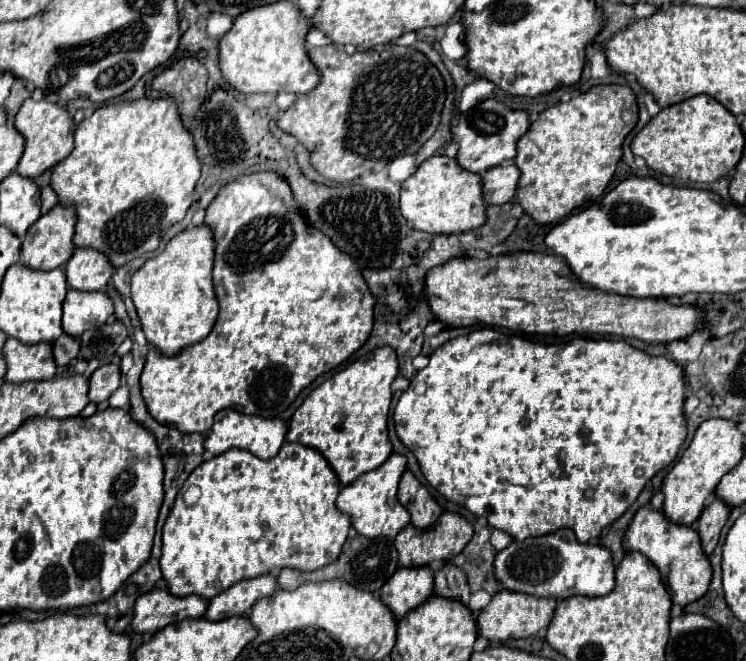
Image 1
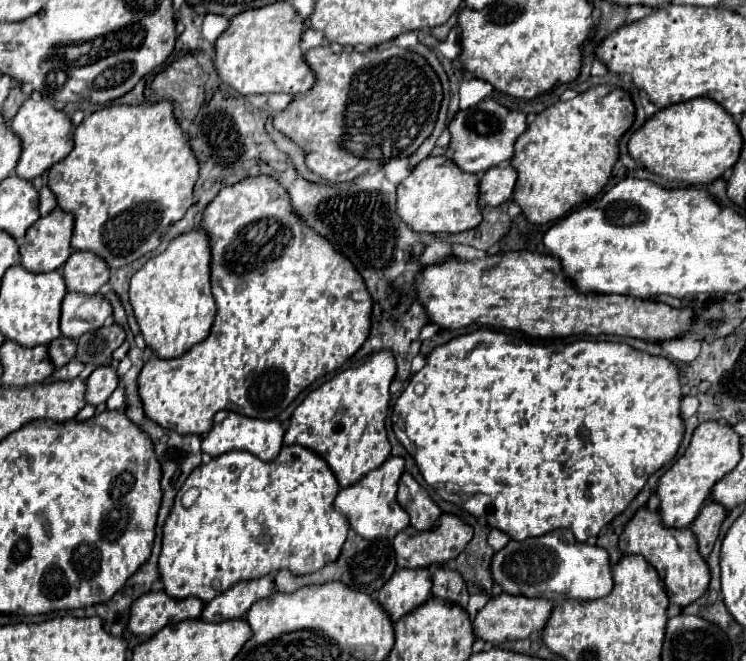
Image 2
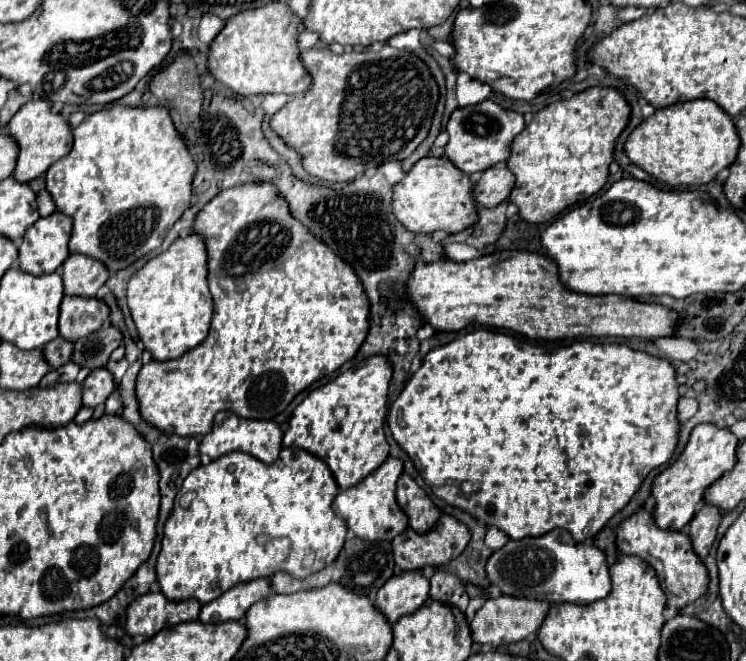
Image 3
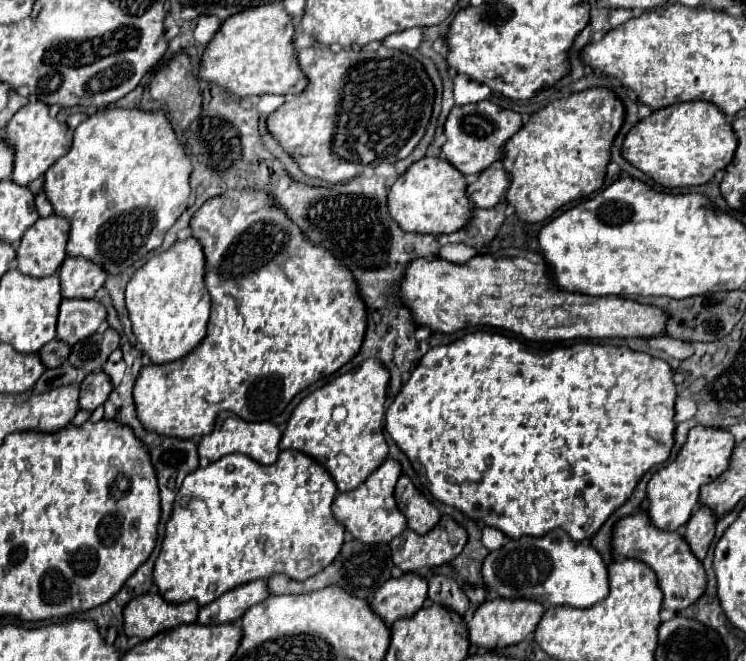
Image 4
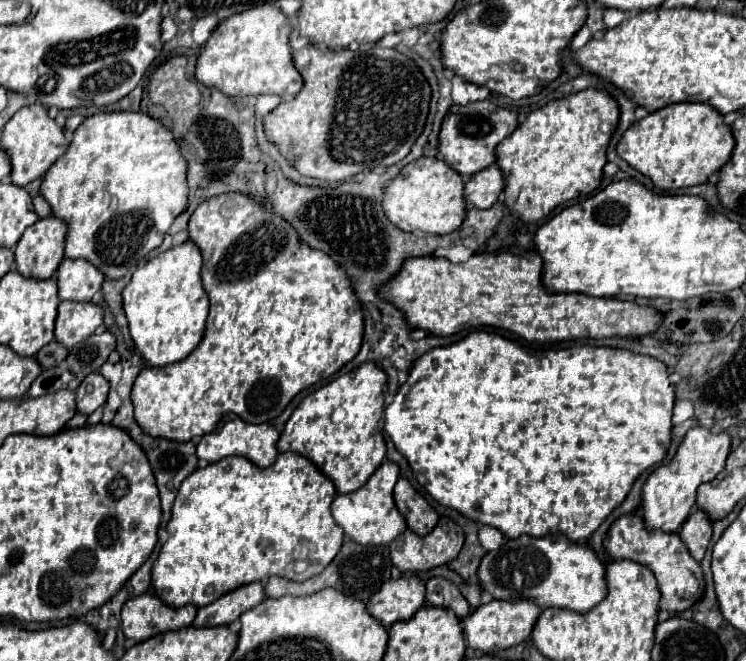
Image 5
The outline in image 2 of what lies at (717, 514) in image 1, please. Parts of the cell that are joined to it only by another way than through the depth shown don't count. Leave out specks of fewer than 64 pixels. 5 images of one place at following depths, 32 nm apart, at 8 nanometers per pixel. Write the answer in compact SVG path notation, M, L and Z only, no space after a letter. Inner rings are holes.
M710 502L706 504L700 514L696 516L696 520L692 522L692 532L696 534L698 538L698 548L700 548L700 554L704 558L710 556L716 540L718 540L718 534L720 534L720 526L726 518L726 508L718 502Z

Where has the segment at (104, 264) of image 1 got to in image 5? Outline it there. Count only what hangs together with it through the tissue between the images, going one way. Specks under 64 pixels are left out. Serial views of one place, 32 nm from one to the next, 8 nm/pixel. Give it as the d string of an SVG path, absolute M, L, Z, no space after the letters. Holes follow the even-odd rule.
M64 258L58 272L58 296L60 300L88 302L102 288L106 276L88 260L70 260Z

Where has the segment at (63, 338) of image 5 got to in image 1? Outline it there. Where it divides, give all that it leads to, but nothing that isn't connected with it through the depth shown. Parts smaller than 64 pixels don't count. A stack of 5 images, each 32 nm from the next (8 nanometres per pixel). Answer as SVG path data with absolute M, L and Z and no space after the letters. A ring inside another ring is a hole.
M68 290L64 300L62 328L70 336L82 336L86 330L106 324L114 314L114 304L106 292Z

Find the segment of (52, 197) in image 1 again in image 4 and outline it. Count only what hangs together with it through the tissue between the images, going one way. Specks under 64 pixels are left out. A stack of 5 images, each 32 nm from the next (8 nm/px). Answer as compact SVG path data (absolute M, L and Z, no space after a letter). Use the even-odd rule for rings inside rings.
M40 192L40 194L36 196L36 208L38 208L38 214L40 214L40 216L50 216L50 214L54 212L54 208L52 208L52 204L50 204L50 200L46 198L44 192Z

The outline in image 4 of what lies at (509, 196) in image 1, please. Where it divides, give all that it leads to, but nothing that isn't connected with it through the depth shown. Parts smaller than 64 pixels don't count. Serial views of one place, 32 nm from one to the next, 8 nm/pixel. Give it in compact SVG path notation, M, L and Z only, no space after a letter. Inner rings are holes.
M500 162L492 164L478 176L474 184L468 186L470 202L476 208L494 208L506 194L508 184L510 184L510 174L504 170L504 166Z

